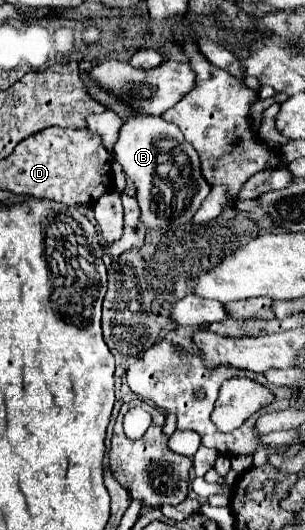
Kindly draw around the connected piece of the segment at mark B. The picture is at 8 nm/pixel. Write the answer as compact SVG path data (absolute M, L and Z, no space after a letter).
M136 115L128 119L114 145L114 159L136 185L140 221L148 231L166 231L188 223L210 193L210 187L200 173L196 151L184 141L180 129L162 117Z

